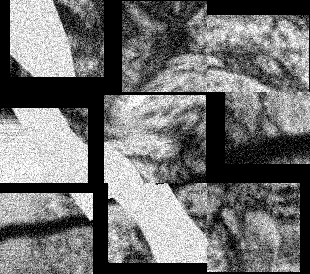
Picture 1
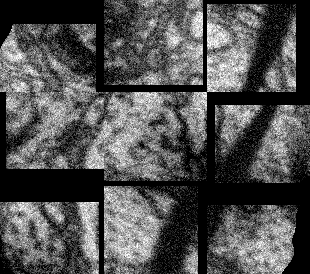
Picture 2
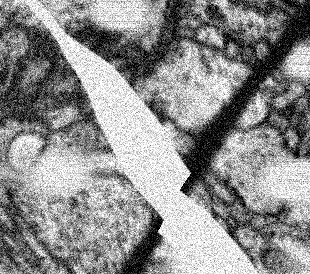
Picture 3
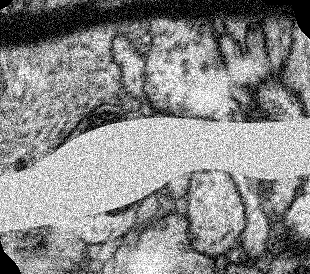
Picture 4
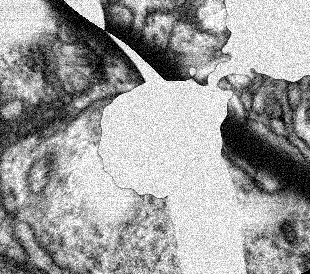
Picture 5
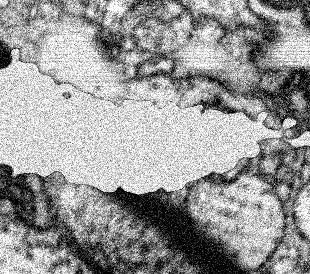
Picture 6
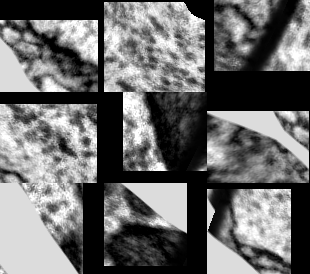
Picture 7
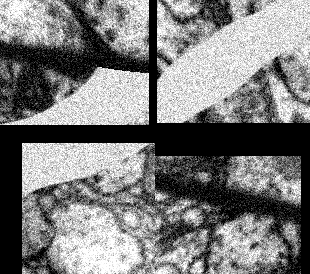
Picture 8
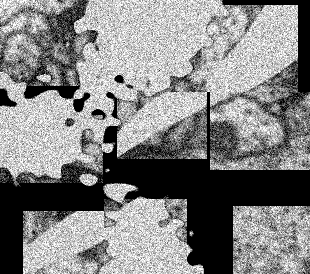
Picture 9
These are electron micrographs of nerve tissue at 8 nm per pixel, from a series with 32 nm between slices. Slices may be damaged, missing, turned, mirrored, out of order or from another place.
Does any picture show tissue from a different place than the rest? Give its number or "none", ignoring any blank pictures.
7

